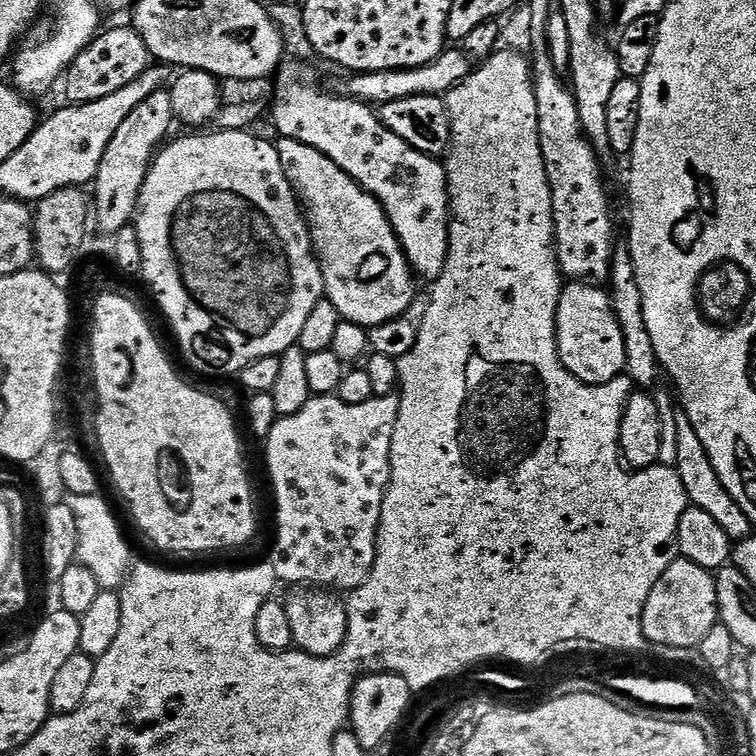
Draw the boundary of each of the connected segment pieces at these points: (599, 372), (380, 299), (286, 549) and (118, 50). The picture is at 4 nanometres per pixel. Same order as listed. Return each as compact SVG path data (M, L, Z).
M568 282L561 287L560 300L556 303L556 346L564 368L584 384L608 384L627 369L626 342L612 310L609 293L592 282Z
M283 138L277 139L275 145L278 158L286 165L288 181L292 184L308 221L312 246L324 279L326 299L340 311L345 321L354 324L373 326L403 317L406 313L404 311L412 304L414 273L408 263L408 257L400 246L400 240L392 229L392 222L385 214L379 200L364 191L333 160L326 158L318 150L297 140Z
M329 394L326 396L313 395L312 399L306 402L306 406L302 406L302 410L298 410L298 414L293 416L282 416L277 419L275 426L270 430L270 434L266 437L266 444L268 444L268 472L272 475L272 488L276 491L276 549L272 552L272 560L270 559L270 568L280 580L285 580L285 585L309 585L309 586L323 586L328 590L339 590L338 588L348 588L347 590L355 590L360 585L366 582L366 578L370 574L370 570L376 561L376 532L380 528L380 507L384 501L384 494L388 490L388 481L392 479L392 431L396 425L398 418L398 410L400 409L399 395L393 394L390 396L373 396L372 399L362 402L361 404L347 404L342 402L339 396Z
M135 27L112 28L101 31L96 39L83 48L74 58L67 70L68 96L73 105L89 104L98 98L106 98L106 94L114 94L114 90L122 90L122 86L130 86L134 78L141 76L150 66L150 53L144 39L136 33Z

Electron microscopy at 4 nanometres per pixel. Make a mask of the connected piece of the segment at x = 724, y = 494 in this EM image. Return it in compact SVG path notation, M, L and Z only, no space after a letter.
M682 410L677 411L676 433L673 434L672 440L676 443L674 467L680 485L688 496L689 505L706 510L706 514L710 514L710 518L714 518L714 522L718 522L718 526L722 526L722 530L726 530L726 534L734 542L745 540L753 535L754 525L750 522L750 518L746 518L738 502L734 502L726 486L722 486L718 478L718 470L714 470L714 462L710 462L710 454L706 454L706 446L702 446L702 438L698 438L698 430L694 430L690 418Z

